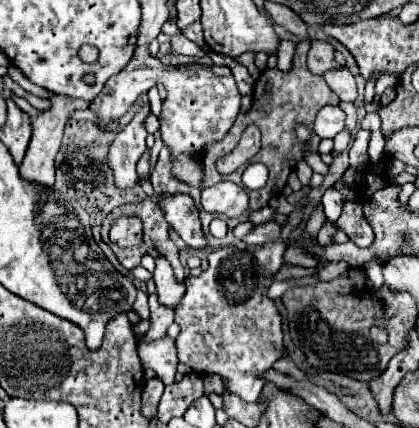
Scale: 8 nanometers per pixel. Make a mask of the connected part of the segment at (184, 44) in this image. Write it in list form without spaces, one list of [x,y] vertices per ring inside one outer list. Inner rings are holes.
[[[184,35],[171,38],[170,43],[172,50],[177,54],[187,56],[192,55],[194,57],[199,56],[199,58],[202,58],[205,55],[205,53],[200,48],[198,48],[195,43],[187,39]]]

